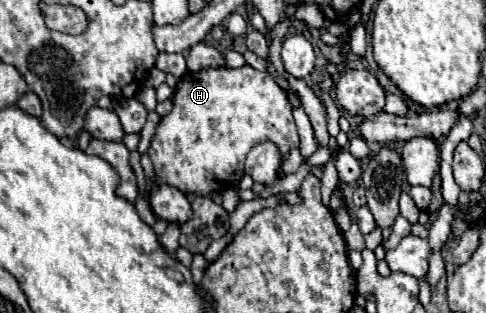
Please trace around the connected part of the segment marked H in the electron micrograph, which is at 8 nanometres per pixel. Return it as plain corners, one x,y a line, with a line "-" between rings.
250,65
228,69
228,67
206,67
196,73
186,73
174,91
174,107
172,111
158,123
156,133
152,137
152,145
148,155
154,165
154,185
170,185
182,193
192,195
210,195
220,193
232,185
238,185
244,175
244,159
248,151
264,139
272,139
284,155
288,155
290,147
298,145
298,131
292,117
292,105
288,101
288,93
266,73
256,71

